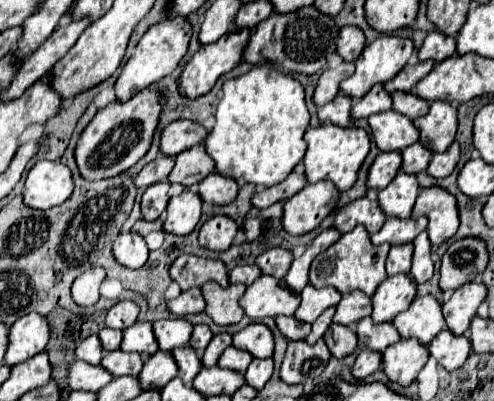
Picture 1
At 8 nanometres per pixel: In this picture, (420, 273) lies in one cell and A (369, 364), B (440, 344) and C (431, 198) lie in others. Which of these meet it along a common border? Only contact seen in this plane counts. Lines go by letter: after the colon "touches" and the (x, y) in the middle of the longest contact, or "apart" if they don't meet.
A: apart
B: apart
C: touches (427, 238)

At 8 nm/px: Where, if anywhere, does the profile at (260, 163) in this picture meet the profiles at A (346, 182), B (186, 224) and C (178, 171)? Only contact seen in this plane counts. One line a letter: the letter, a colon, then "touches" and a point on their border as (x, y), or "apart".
A: touches (306, 143)
B: apart
C: touches (209, 157)

